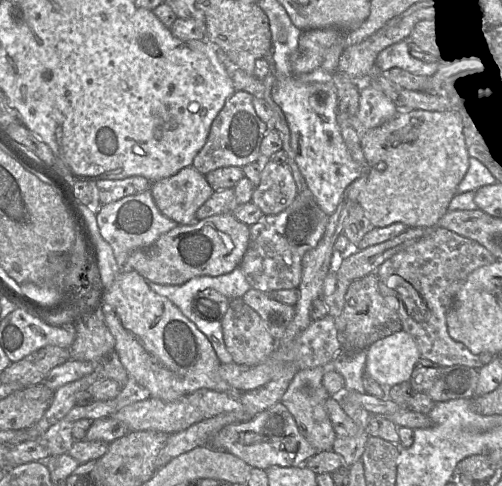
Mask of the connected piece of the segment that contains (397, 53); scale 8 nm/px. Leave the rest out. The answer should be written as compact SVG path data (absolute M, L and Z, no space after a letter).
M401 41L380 52L376 67L382 72L399 68L416 76L433 78L434 69L423 66L418 60L410 54L407 41Z

